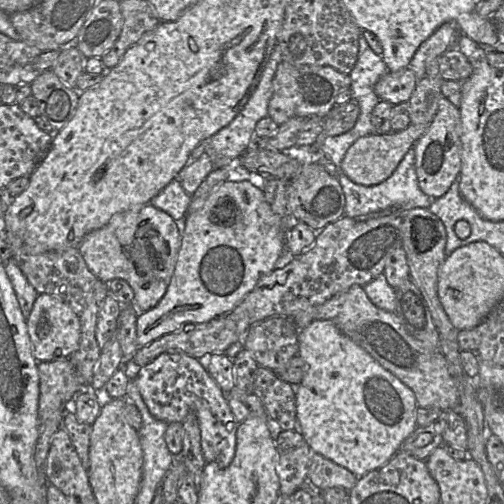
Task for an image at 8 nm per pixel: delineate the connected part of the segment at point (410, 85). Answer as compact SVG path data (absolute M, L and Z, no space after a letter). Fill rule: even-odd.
M404 68L396 72L387 72L375 84L374 92L380 101L392 105L408 102L416 85L416 76L412 69Z

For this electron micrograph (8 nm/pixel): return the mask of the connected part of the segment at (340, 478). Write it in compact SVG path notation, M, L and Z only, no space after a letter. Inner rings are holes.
M313 454L308 473L308 482L319 491L340 487L350 491L358 478L345 468L319 454Z

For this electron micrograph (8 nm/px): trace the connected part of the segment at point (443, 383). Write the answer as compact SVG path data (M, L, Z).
M354 285L325 303L310 307L291 318L297 333L315 320L333 322L344 335L408 387L413 392L419 408L441 411L457 409L457 384L440 349L432 349L408 334L397 314L376 307L368 298L363 286Z

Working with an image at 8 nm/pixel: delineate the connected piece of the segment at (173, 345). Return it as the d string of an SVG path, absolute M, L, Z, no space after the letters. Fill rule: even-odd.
M221 316L205 323L187 324L182 329L163 335L148 345L138 348L131 360L124 363L123 369L130 380L134 379L135 370L153 361L165 352L184 353L197 359L205 359L213 353L225 353L235 342L242 341L251 324L249 319L234 320Z

